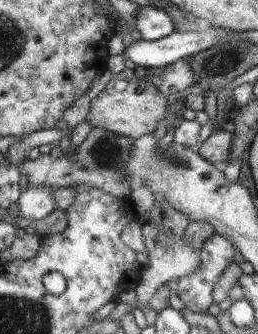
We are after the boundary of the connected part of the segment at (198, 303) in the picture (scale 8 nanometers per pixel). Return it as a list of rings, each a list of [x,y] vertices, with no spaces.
[[[215,233],[198,251],[198,271],[175,280],[172,285],[180,302],[190,312],[204,313],[212,304],[211,292],[222,271],[234,262],[235,248]]]

